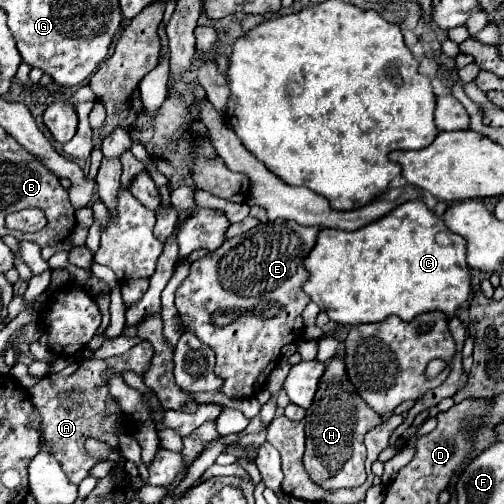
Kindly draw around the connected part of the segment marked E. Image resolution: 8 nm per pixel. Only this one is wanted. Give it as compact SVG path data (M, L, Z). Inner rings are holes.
M274 220L226 240L216 252L190 264L188 278L176 290L176 308L184 328L192 330L216 352L216 374L224 380L222 392L226 396L254 396L276 368L280 348L302 334L302 310L310 302L308 294L302 290L302 282L308 278L302 262L316 244L316 234L316 226L300 226L294 220Z

